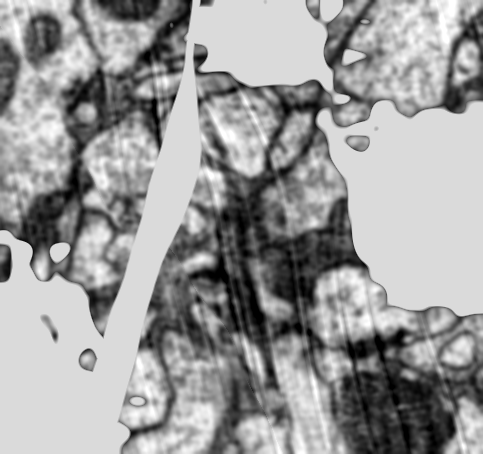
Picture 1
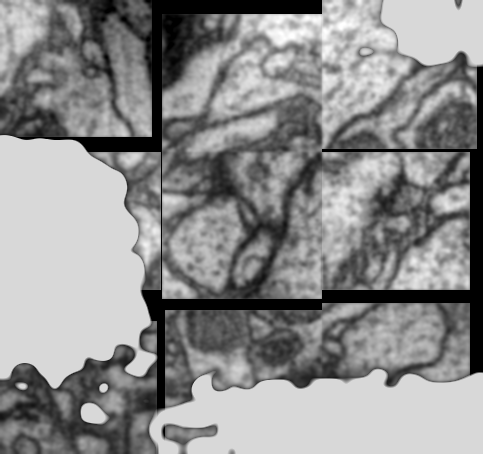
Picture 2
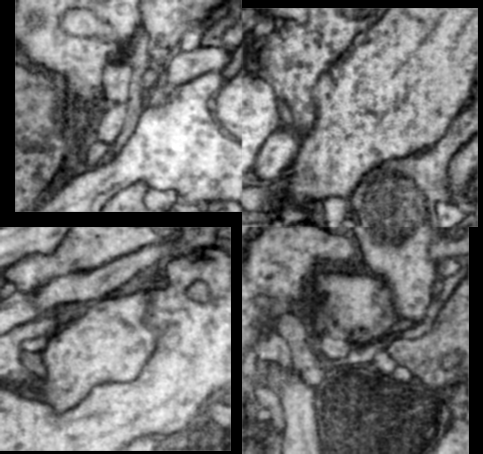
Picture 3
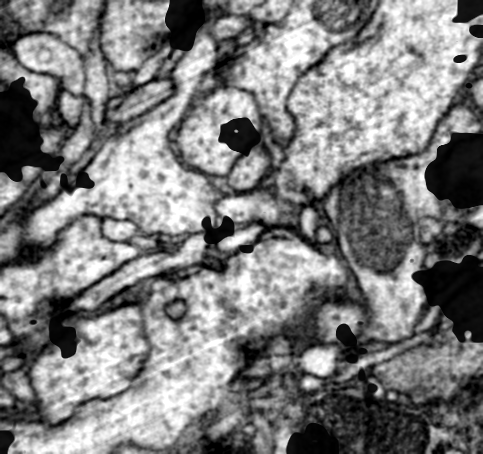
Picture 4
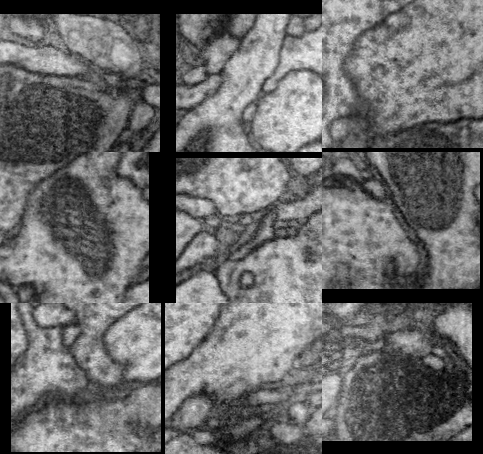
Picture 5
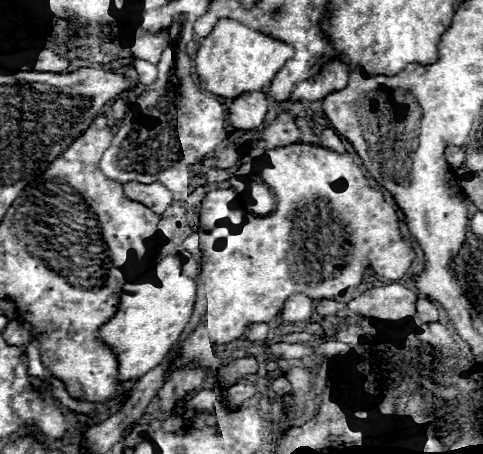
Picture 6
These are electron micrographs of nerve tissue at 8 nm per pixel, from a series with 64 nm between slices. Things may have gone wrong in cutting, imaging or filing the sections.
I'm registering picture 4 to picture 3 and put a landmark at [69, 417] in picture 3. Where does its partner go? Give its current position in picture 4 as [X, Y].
[50, 436]

